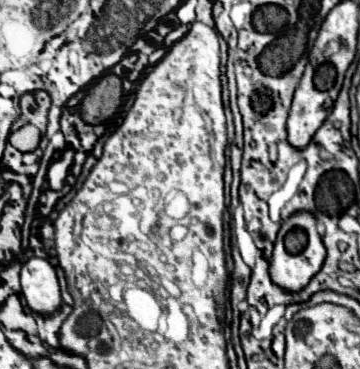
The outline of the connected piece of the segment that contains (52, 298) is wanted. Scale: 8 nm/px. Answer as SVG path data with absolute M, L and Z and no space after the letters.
M32 256L22 264L20 284L28 306L40 314L52 314L60 308L60 286L52 264L44 258Z

